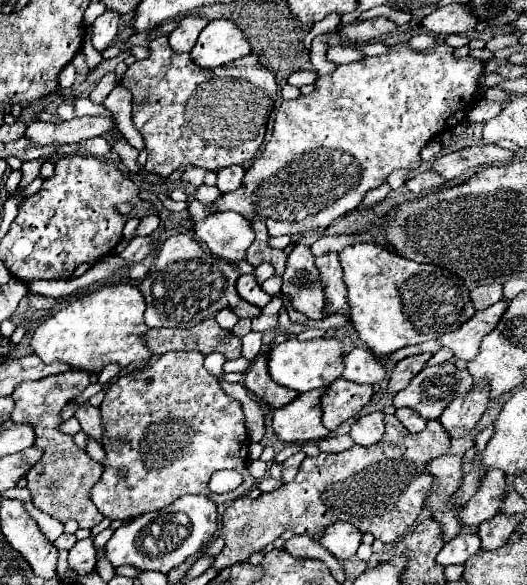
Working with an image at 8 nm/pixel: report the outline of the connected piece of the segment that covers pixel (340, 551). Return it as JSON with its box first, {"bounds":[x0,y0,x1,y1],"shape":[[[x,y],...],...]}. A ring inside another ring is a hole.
{"bounds":[319,522,361,558],"shape":[[[333,522],[319,542],[335,558],[351,558],[361,544],[361,532],[347,522]]]}

